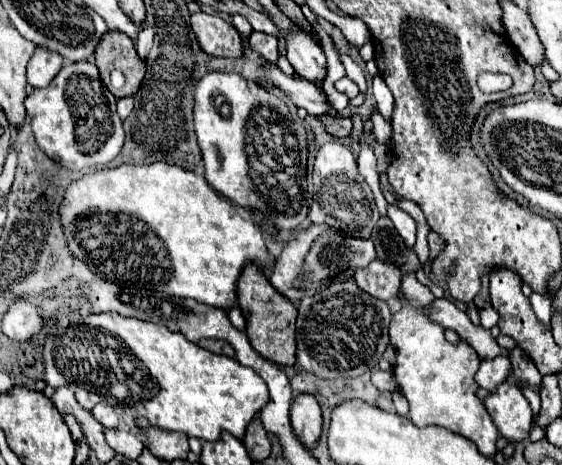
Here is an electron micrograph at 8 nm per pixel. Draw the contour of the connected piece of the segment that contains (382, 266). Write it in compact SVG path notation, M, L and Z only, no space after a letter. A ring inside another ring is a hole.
M371 261L367 267L355 271L355 283L369 293L371 297L377 297L381 301L393 299L401 291L401 271L387 261Z

